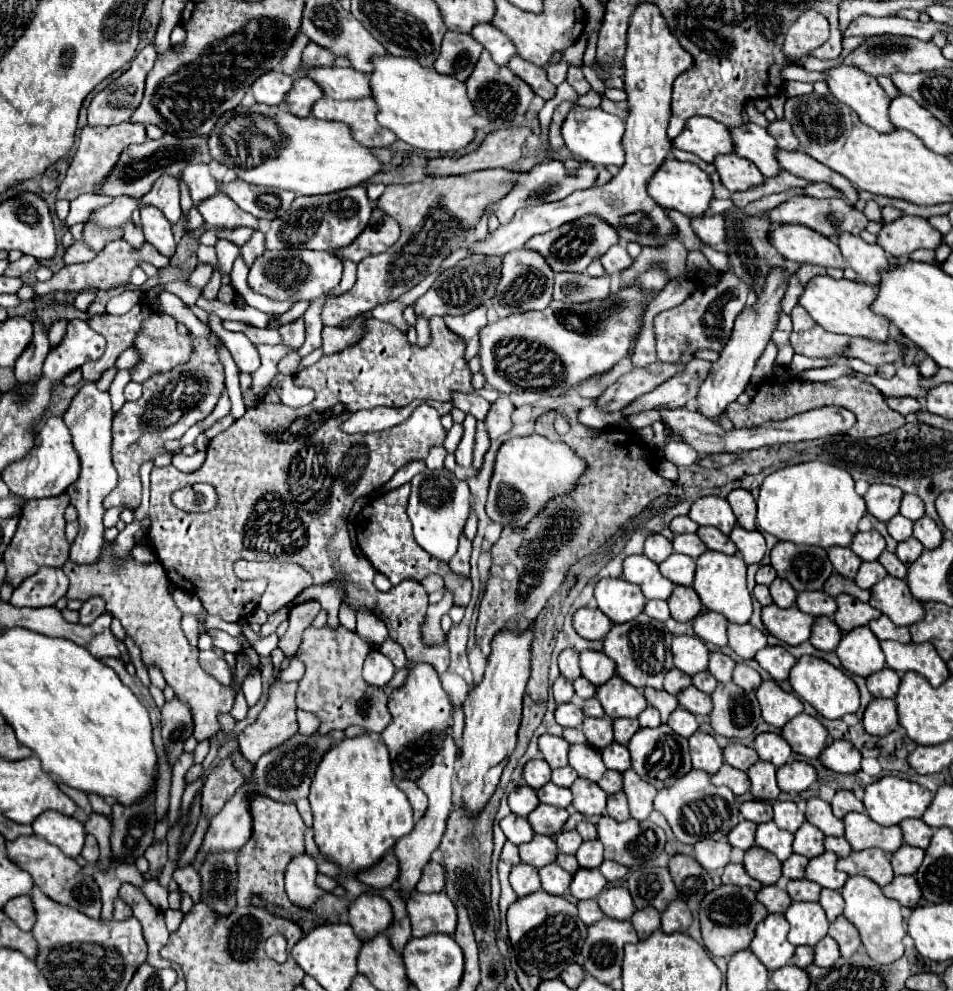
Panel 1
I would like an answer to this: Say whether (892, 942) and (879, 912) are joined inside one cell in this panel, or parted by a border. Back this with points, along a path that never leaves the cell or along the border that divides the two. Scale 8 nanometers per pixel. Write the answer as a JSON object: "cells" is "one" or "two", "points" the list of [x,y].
{"cells":"one","points":[[885,927]]}

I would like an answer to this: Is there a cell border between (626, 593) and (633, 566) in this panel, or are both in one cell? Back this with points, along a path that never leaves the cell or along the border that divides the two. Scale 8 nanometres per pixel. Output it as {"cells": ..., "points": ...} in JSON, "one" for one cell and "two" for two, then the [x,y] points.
{"cells":"two","points":[[623,576],[624,580],[627,580],[632,584],[637,584],[637,587],[641,588],[641,591],[644,593],[644,596],[646,597],[647,601]]}

